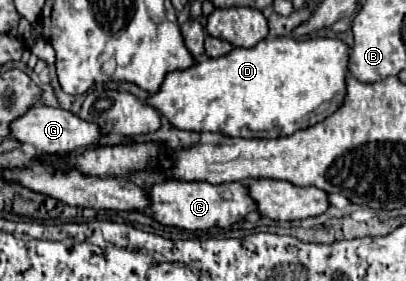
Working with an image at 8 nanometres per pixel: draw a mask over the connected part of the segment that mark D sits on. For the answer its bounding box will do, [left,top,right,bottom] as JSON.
[146,37,348,139]

